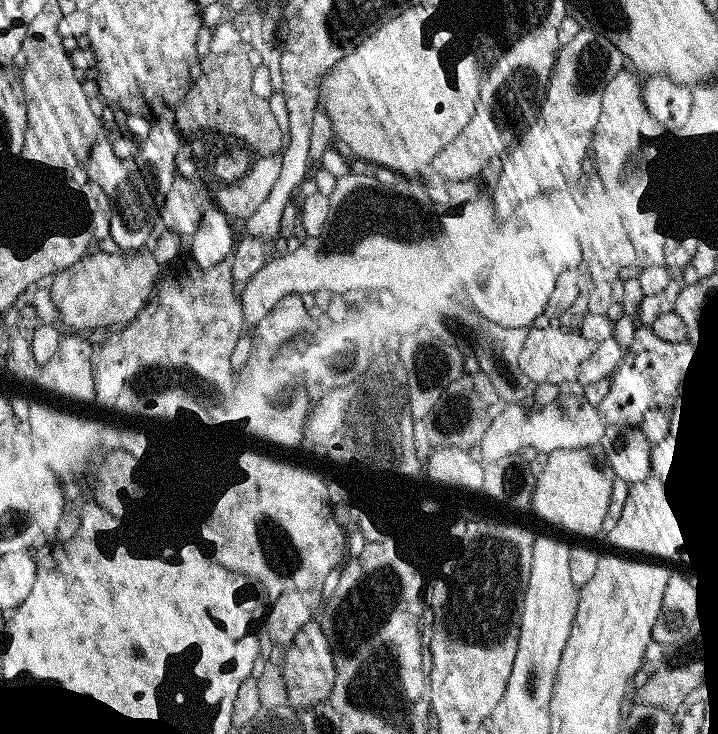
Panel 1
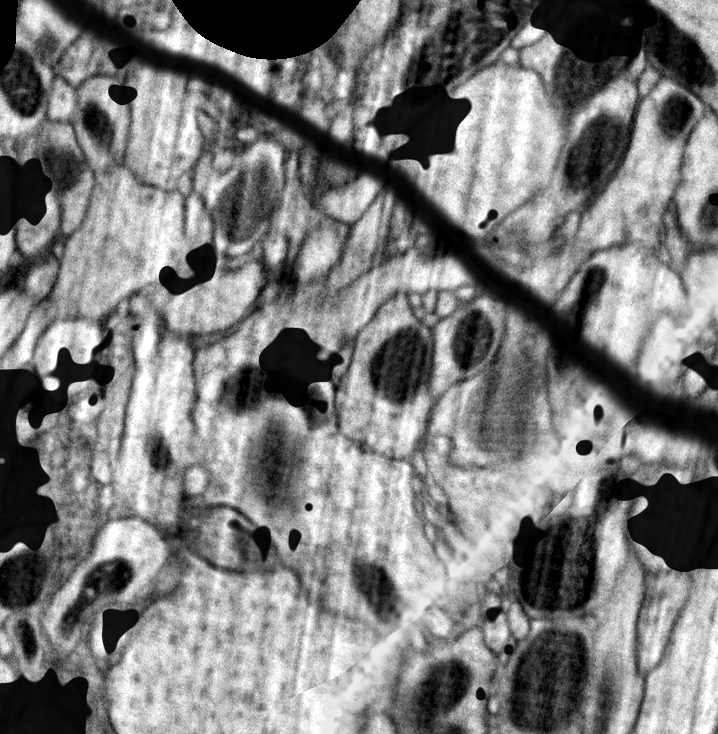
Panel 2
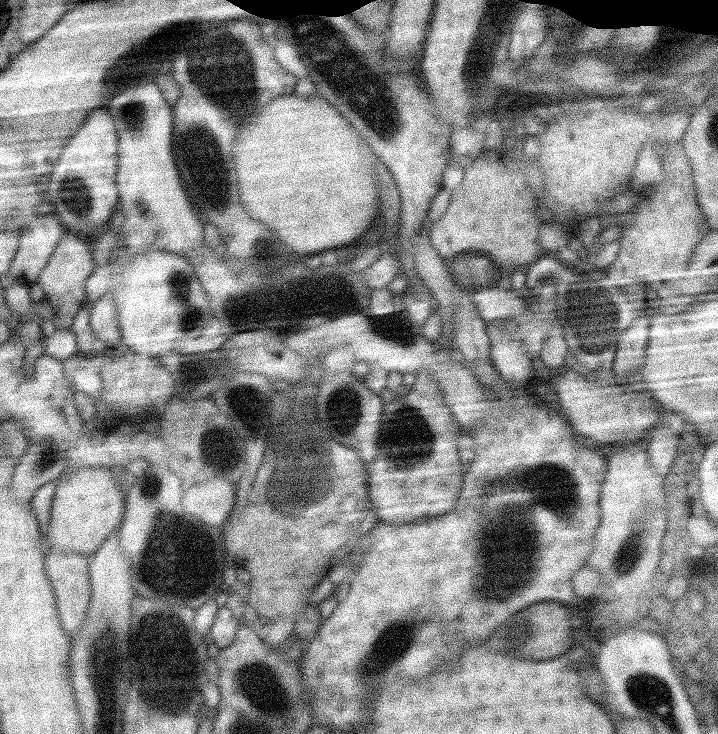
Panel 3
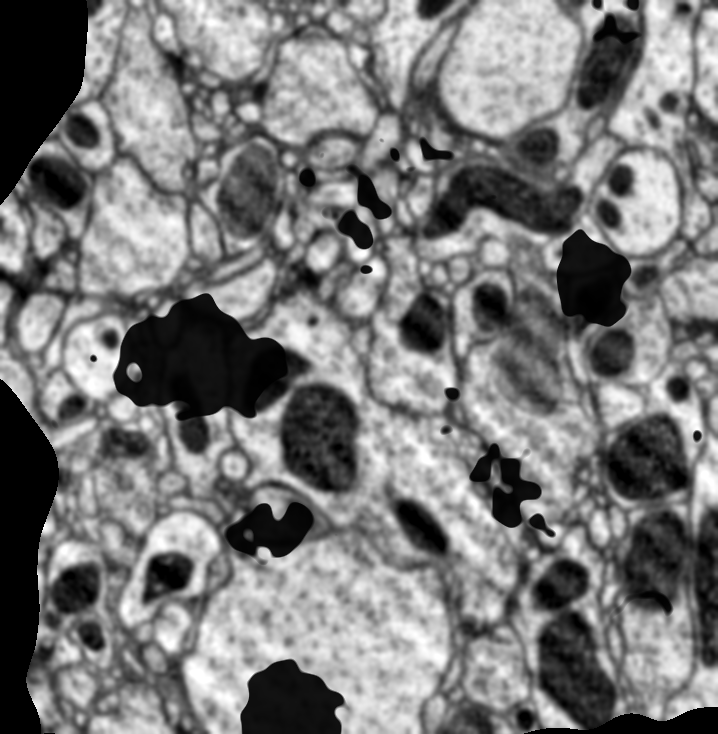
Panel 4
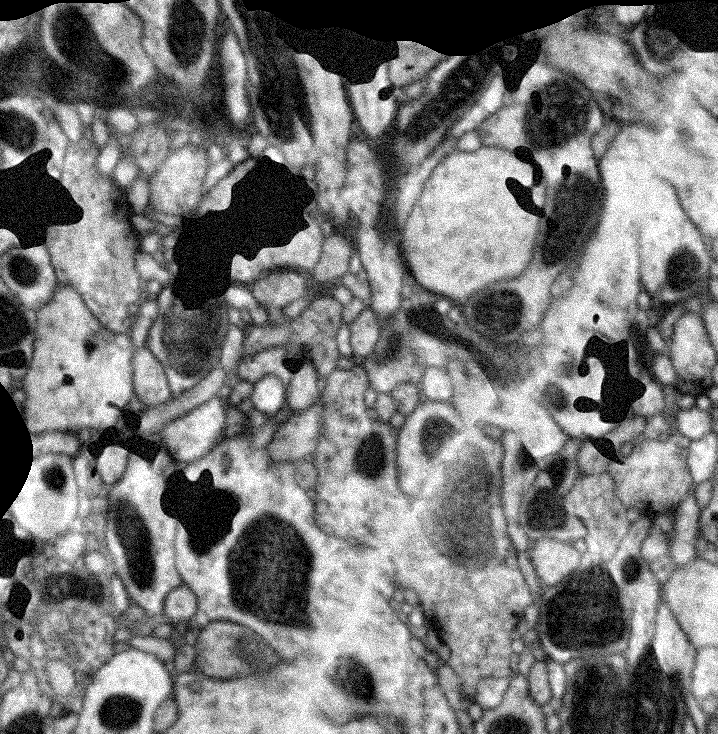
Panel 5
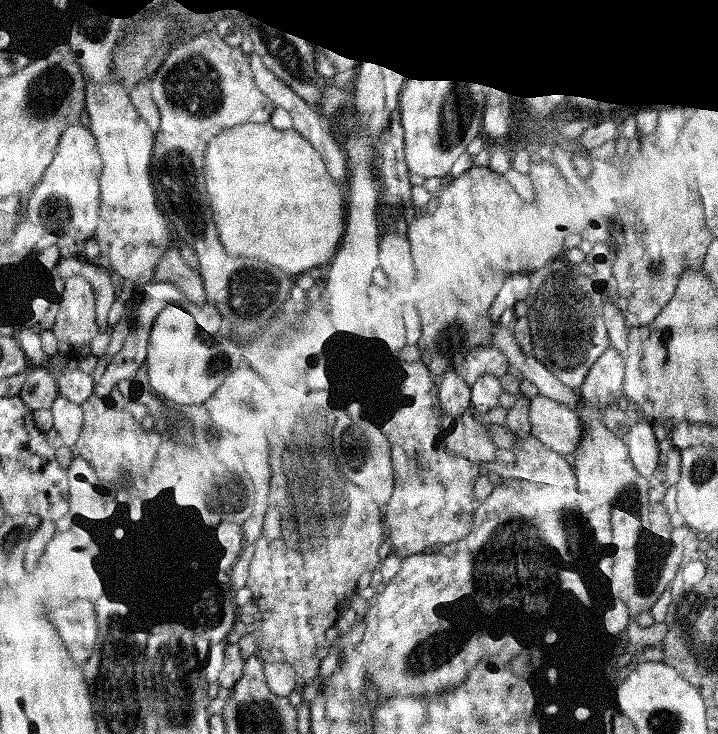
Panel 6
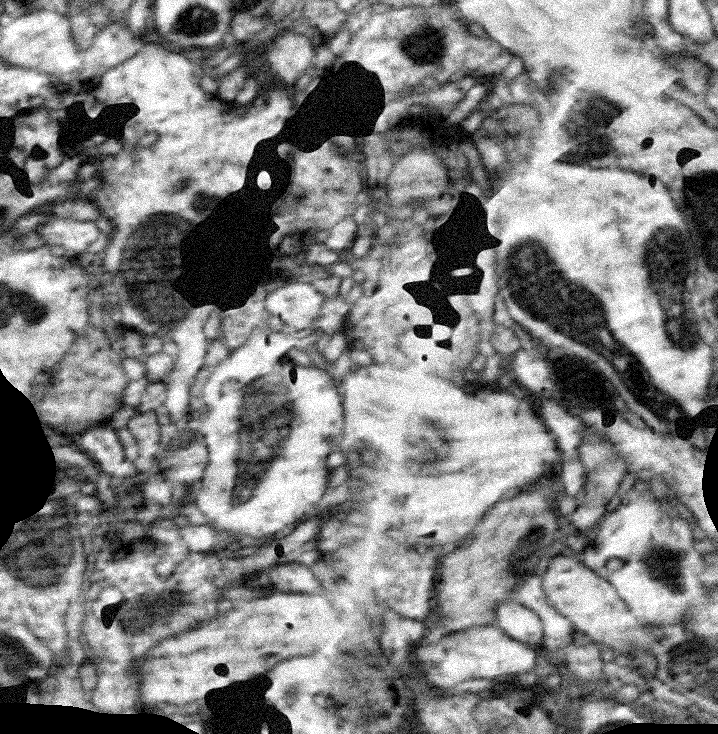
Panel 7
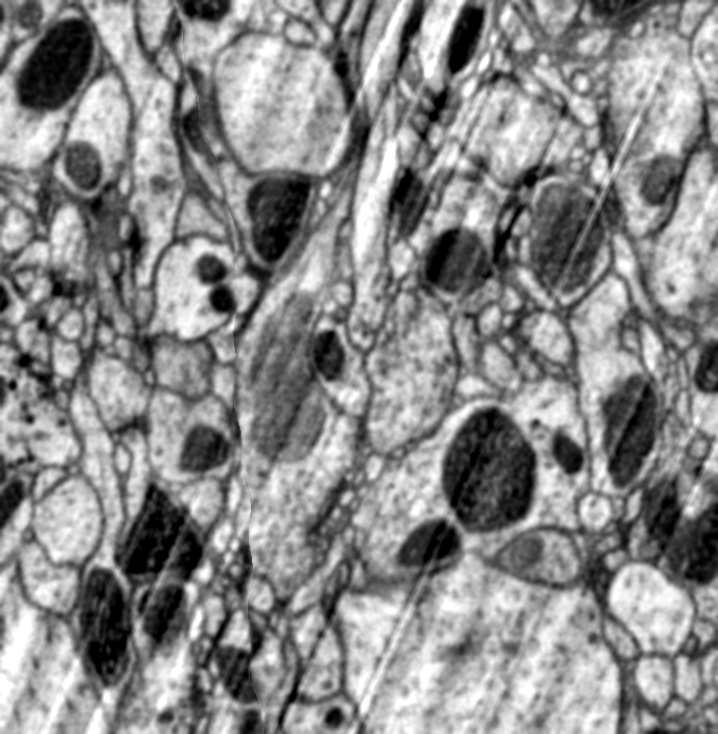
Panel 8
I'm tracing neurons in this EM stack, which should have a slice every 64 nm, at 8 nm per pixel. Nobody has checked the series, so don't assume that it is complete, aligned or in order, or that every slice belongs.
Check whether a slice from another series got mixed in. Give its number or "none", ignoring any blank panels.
7

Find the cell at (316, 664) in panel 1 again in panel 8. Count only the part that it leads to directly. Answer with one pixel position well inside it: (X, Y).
(312, 729)

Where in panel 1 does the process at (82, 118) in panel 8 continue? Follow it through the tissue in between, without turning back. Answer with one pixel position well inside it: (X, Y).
(625, 143)

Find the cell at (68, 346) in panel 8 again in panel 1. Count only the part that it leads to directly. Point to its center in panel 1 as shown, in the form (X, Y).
(605, 362)

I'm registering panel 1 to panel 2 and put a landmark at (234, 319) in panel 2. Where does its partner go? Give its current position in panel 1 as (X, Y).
(131, 312)

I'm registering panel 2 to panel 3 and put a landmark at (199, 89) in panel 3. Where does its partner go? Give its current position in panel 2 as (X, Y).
(617, 74)

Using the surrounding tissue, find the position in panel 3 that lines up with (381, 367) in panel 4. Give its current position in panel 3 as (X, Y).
(448, 478)

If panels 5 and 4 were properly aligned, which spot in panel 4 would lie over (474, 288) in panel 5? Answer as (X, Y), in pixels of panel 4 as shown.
(512, 128)

